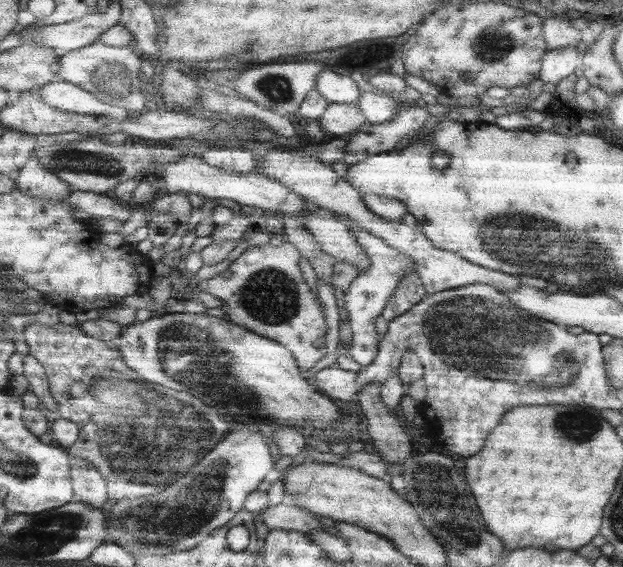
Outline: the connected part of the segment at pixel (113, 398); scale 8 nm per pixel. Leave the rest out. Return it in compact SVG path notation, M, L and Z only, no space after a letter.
M36 322L26 327L25 336L30 355L35 356L47 369L59 412L54 417L42 407L27 408L24 421L39 437L48 434L55 418L79 424L80 439L68 451L73 459L82 458L98 468L108 482L111 503L123 498L145 498L161 493L161 490L176 484L189 474L194 466L225 441L225 437L229 437L229 433L235 429L236 424L223 420L217 414L217 408L201 398L177 390L169 390L167 396L165 386L139 380L139 374L125 362L118 341L101 340L89 335L81 327L64 323L55 327Z

